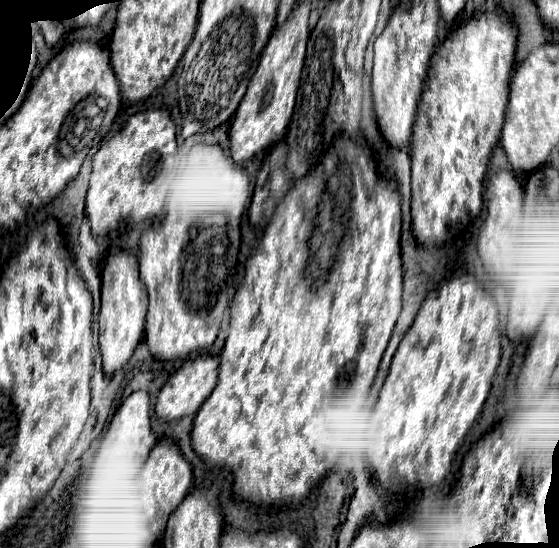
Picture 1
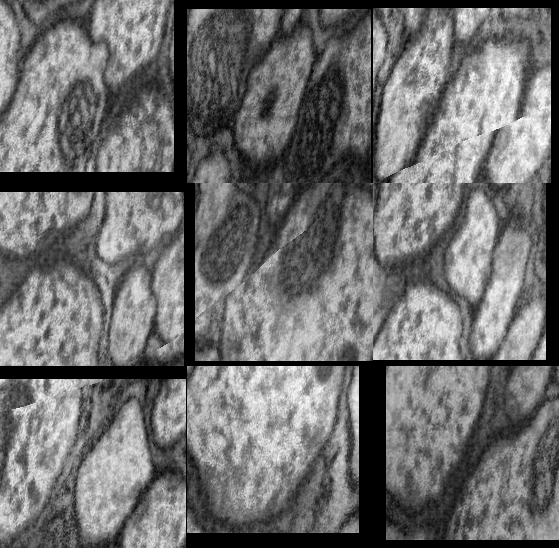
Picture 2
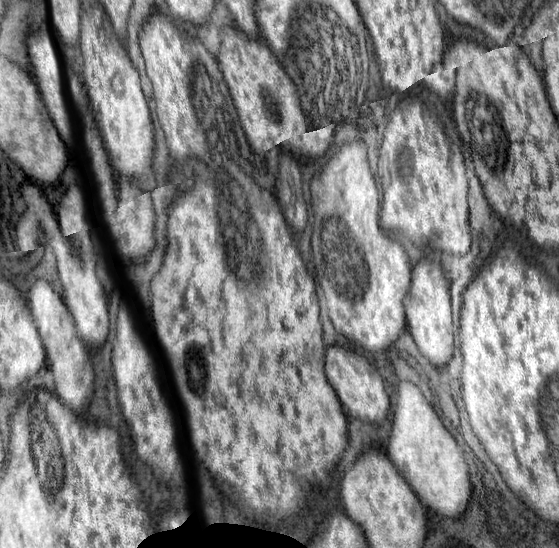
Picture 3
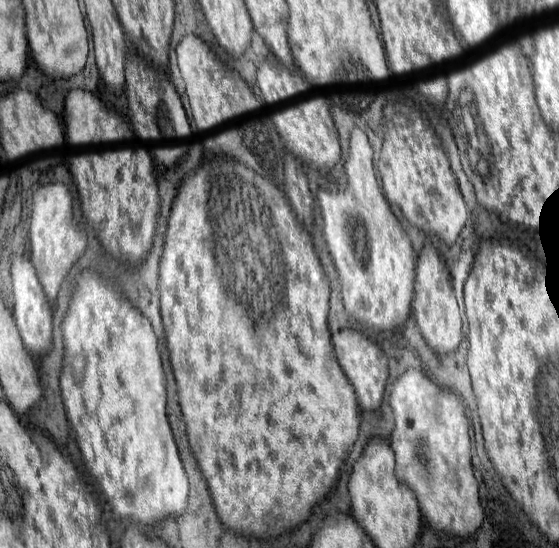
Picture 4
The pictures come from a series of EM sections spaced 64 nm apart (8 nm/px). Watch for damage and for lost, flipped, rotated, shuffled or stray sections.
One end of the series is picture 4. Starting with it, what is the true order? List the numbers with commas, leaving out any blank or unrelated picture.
4, 2, 3, 1

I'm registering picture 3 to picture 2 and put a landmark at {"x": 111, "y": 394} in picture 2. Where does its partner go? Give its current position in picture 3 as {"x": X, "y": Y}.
{"x": 428, "y": 376}

